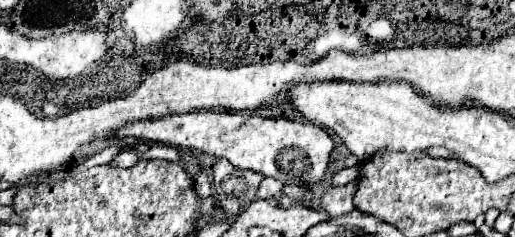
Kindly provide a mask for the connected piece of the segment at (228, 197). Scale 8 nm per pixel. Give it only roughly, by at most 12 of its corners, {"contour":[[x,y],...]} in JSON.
{"contour":[[212,166],[212,200],[230,216],[254,200],[262,174]]}

